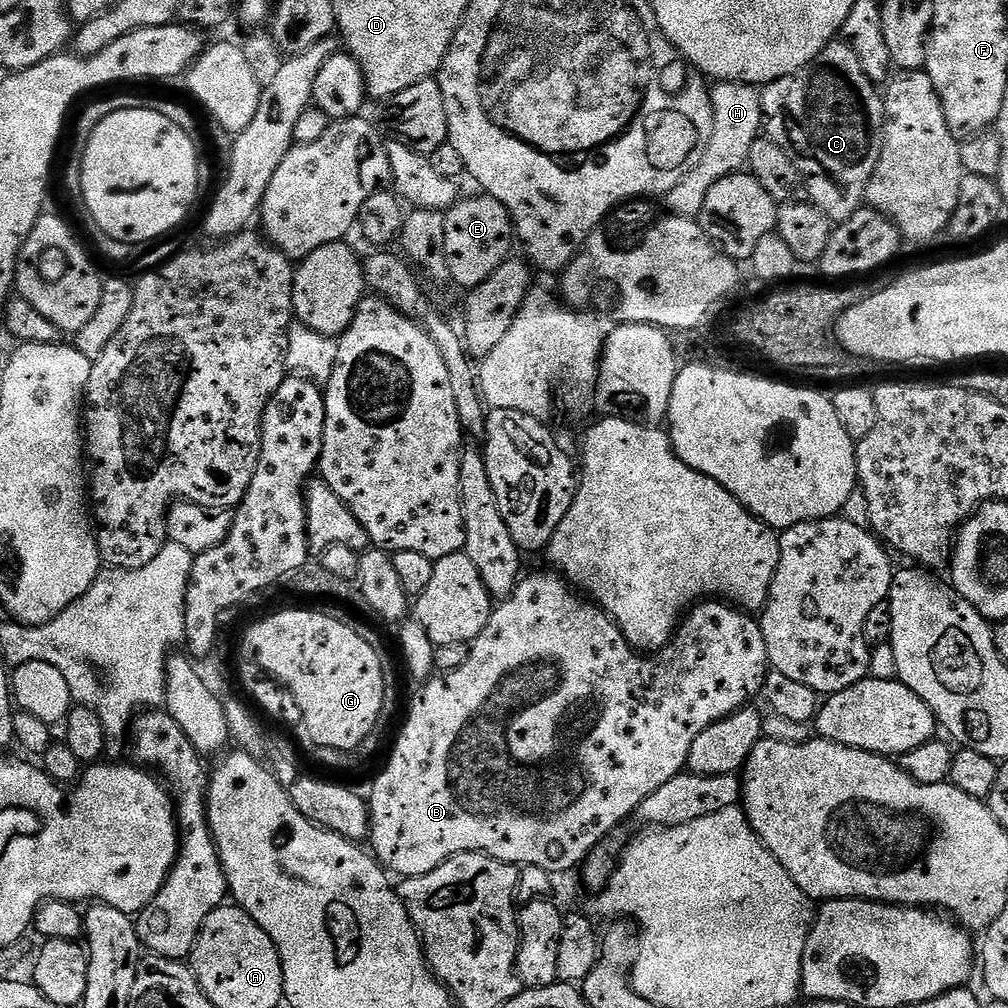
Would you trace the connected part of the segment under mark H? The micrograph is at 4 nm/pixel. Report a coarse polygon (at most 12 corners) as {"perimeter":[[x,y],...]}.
{"perimeter":[[719,81],[702,161],[666,194],[699,217],[710,187],[747,165],[763,129],[760,92]]}

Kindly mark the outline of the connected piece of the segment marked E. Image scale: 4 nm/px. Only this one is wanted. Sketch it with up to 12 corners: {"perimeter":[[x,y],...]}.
{"perimeter":[[479,194],[449,208],[451,283],[476,288],[509,259],[512,214]]}

